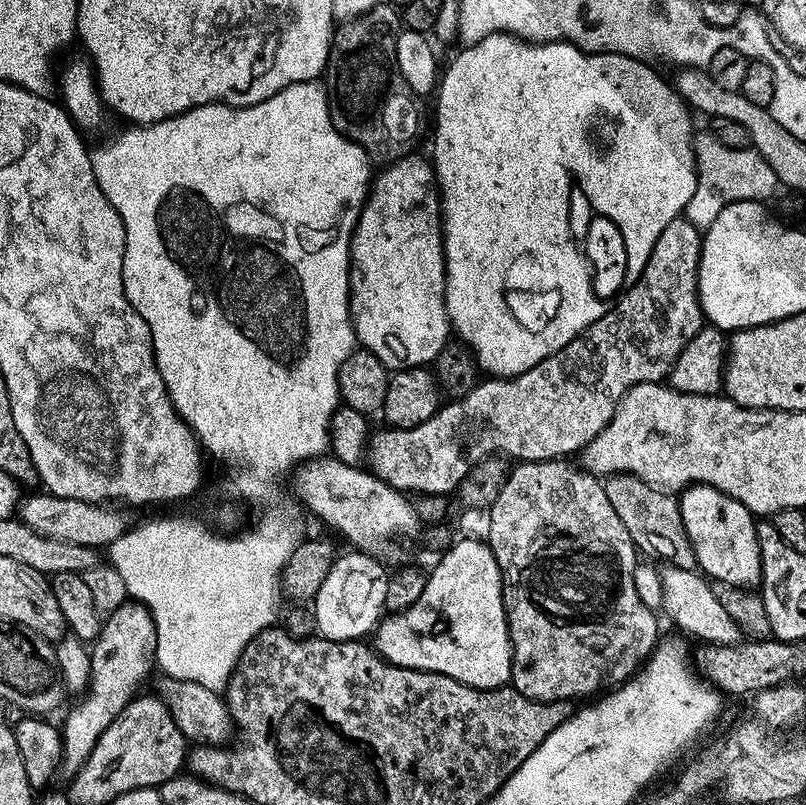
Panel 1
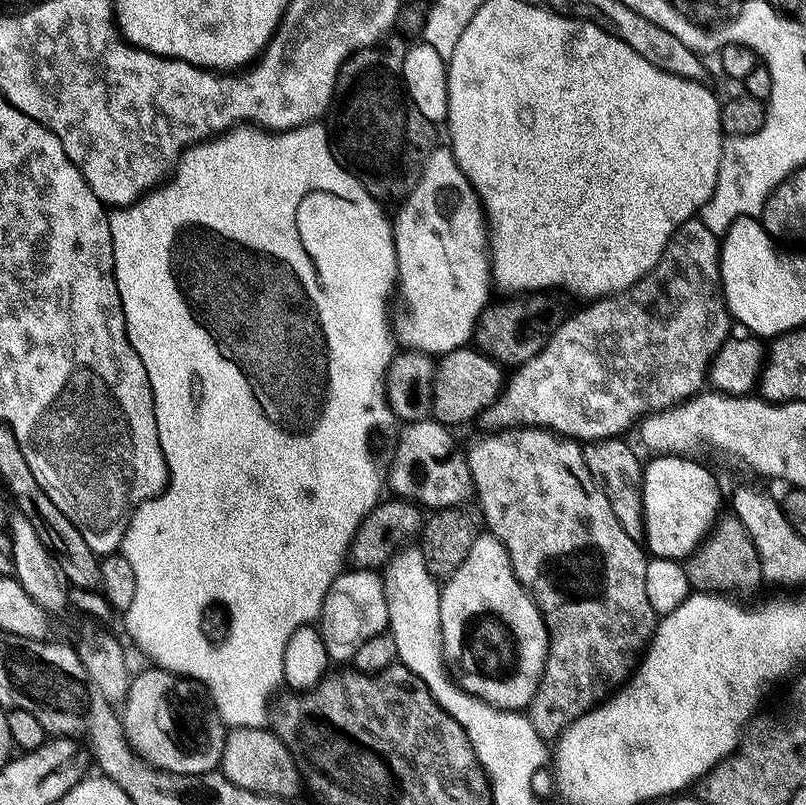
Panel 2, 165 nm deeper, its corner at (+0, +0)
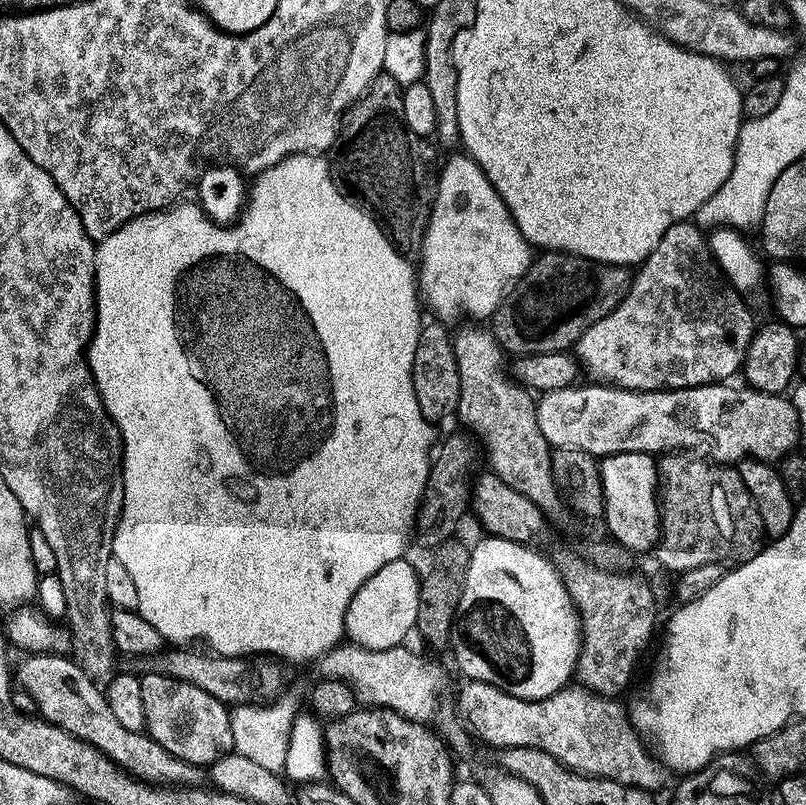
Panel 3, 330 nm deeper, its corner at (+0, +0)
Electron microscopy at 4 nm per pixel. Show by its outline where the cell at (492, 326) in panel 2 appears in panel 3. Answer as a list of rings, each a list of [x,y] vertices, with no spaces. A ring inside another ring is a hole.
[[[541,251],[533,259],[526,274],[522,274],[522,278],[508,289],[503,302],[496,307],[496,312],[490,318],[494,338],[504,347],[505,353],[516,358],[567,352],[580,341],[587,328],[606,318],[610,310],[620,305],[628,287],[632,285],[632,277],[633,273],[622,264],[604,264],[601,260],[576,256],[573,252]]]

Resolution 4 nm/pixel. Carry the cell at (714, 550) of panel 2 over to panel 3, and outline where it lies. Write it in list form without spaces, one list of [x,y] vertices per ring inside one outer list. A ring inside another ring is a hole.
[[[673,451],[664,454],[658,460],[658,503],[660,506],[660,539],[656,541],[654,555],[656,560],[664,568],[669,568],[672,574],[679,574],[690,570],[692,567],[706,566],[708,563],[723,565],[728,562],[743,562],[754,558],[766,543],[766,533],[762,526],[762,518],[758,518],[758,510],[752,501],[750,490],[746,490],[746,482],[742,482],[739,471],[727,463],[715,463],[708,458],[701,458],[696,454],[685,454],[683,451]]]

